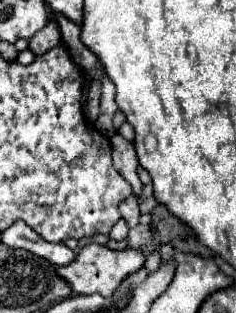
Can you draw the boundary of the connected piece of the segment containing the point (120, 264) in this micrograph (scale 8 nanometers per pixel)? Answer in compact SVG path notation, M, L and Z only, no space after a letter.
M89 243L89 245L85 245L85 247L77 253L77 257L75 257L69 265L57 267L57 275L59 275L61 279L65 279L65 281L71 285L73 293L77 293L77 295L93 295L93 293L99 293L99 295L103 295L103 297L109 297L109 295L117 289L117 285L119 285L129 273L141 269L143 263L145 263L145 257L141 255L139 249L131 249L131 247L129 247L129 249L123 249L123 251L113 251L113 249L105 247L105 245Z

